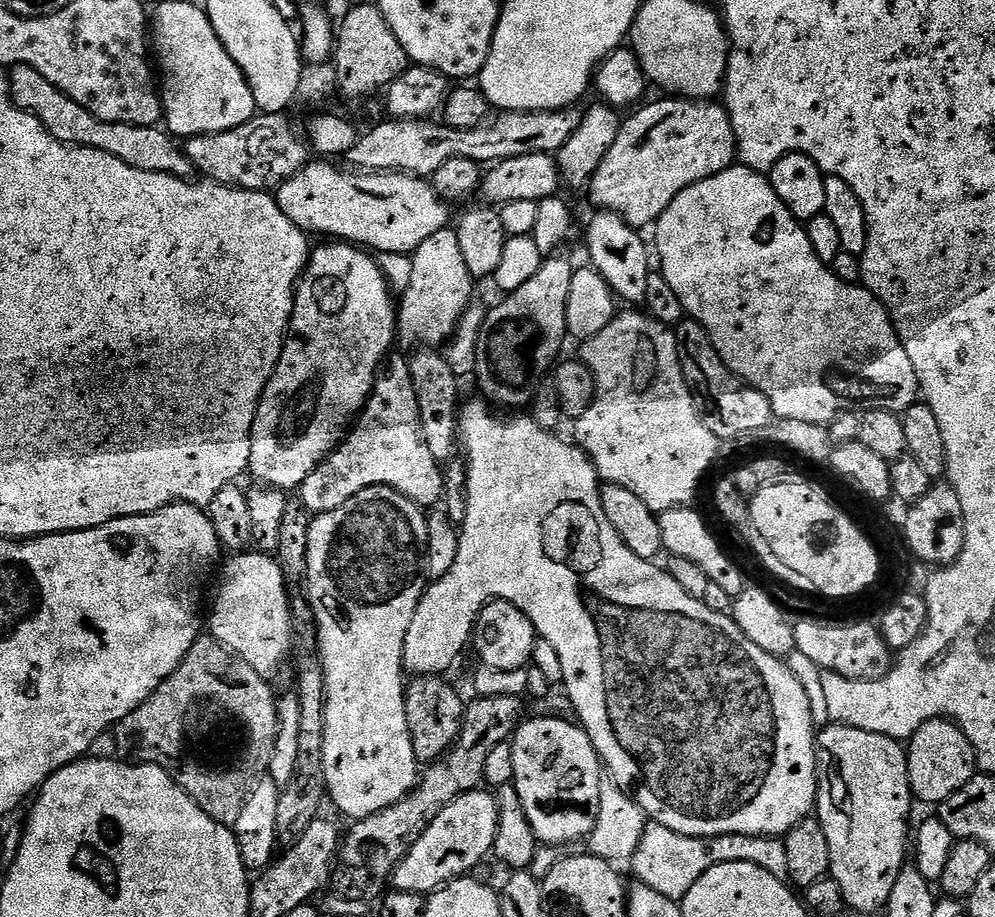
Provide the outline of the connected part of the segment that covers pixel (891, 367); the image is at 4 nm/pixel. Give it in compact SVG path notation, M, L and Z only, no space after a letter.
M733 166L722 170L722 174L714 174L714 178L706 178L682 190L682 194L678 194L678 198L674 198L670 206L666 206L666 210L654 225L654 231L654 252L655 255L656 252L660 255L659 271L664 273L666 282L670 282L674 294L678 294L685 313L706 329L713 348L718 350L718 354L731 372L762 394L766 394L773 413L779 419L828 426L840 413L859 409L859 404L864 410L881 408L887 412L903 414L912 404L917 403L920 396L918 374L914 374L910 354L906 354L906 350L900 345L900 338L896 335L896 328L892 325L892 319L888 317L883 302L870 289L864 287L863 283L842 282L842 278L838 278L831 267L824 264L822 258L818 258L818 254L814 254L814 246L810 246L807 227L796 220L794 214L790 214L790 210L782 202L782 198L778 198L771 179L765 173L755 172L752 168L743 166Z

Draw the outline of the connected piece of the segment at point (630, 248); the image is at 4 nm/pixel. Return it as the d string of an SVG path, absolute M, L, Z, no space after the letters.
M600 210L595 213L597 216L593 218L588 224L588 256L591 267L596 269L607 281L612 292L622 301L625 300L625 305L640 306L643 305L646 298L646 282L648 281L649 272L653 271L654 264L648 261L648 252L650 256L650 248L644 245L644 240L637 229L629 226L624 221L623 216L619 212L610 212L607 210Z

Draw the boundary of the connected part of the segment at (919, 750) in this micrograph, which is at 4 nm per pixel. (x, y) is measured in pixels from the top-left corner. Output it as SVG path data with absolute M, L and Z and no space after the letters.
M947 718L924 723L910 737L906 751L912 795L919 803L921 800L922 803L933 806L943 804L946 798L962 790L962 786L966 786L966 782L970 782L978 772L976 752L971 742L960 725Z

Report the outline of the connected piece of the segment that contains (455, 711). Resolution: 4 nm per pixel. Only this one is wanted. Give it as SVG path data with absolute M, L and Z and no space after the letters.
M443 675L415 677L407 685L404 693L406 726L410 730L417 761L424 766L439 760L455 744L460 736L460 727L464 724L466 700L463 700L444 679Z

